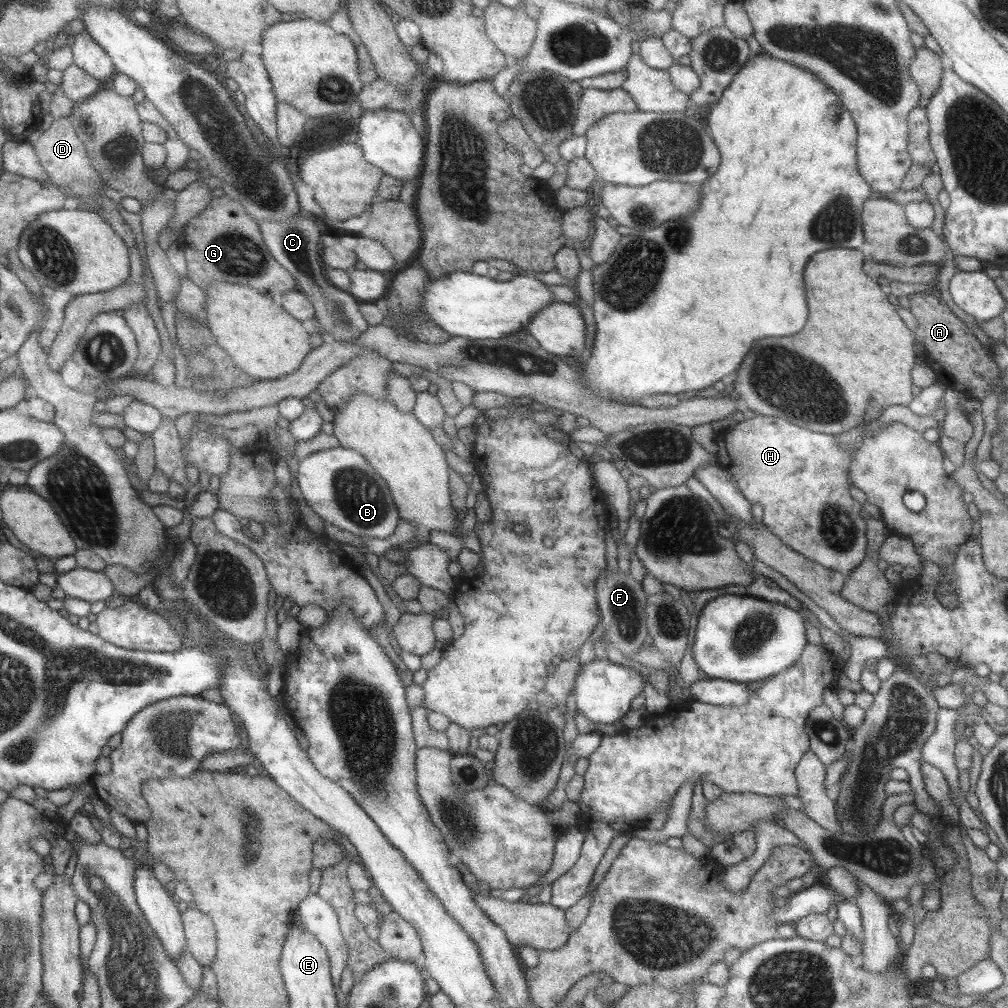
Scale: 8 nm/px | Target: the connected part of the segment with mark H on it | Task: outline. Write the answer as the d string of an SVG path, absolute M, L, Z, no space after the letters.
M755 415L750 419L739 421L731 430L725 430L720 433L716 444L717 447L720 448L716 454L716 462L726 465L726 468L735 479L736 485L739 487L741 494L747 499L747 502L756 502L761 505L761 522L775 534L776 537L779 537L781 541L791 548L791 550L802 554L804 557L807 557L809 560L821 566L836 570L840 575L843 575L844 578L847 578L850 570L854 569L862 561L862 558L867 555L865 552L867 546L866 520L859 516L859 512L861 512L862 509L861 504L851 498L850 486L847 484L848 476L846 475L846 470L851 460L852 450L850 450L850 448L844 448L837 439L833 439L831 434L807 430L782 418Z

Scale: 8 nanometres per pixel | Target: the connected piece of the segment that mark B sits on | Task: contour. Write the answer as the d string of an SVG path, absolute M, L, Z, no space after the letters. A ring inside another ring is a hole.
M331 448L298 460L297 480L310 508L325 521L362 538L389 536L401 518L386 482L358 451Z

